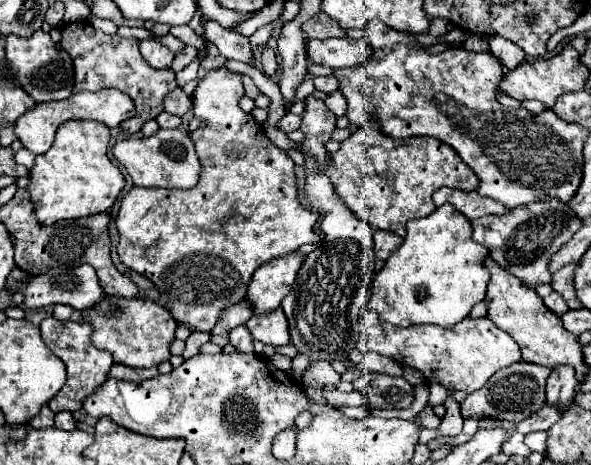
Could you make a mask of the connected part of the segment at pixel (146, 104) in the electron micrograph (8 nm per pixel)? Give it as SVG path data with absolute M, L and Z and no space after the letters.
M88 20L66 24L60 28L60 34L62 34L60 46L70 54L74 64L72 92L96 92L104 88L118 88L120 92L128 94L134 100L136 114L120 124L120 128L128 134L140 132L146 120L156 118L164 110L162 106L164 96L178 86L172 70L156 70L142 58L138 48L140 42L134 38L122 38L118 34L108 36L102 30L94 28Z

